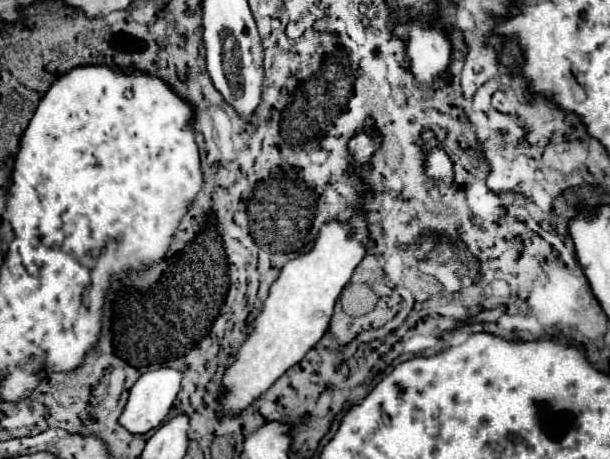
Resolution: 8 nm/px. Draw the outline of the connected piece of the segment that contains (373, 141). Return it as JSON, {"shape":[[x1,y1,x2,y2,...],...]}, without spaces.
{"shape":[[377,131,359,133,359,135,355,135,355,137,349,141,349,151,353,153,355,165,357,165,357,169,359,169,361,173,369,169,367,163,369,163,369,159,371,159,371,155,375,153,375,149,379,147,379,143,381,143,381,137,379,137]]}

